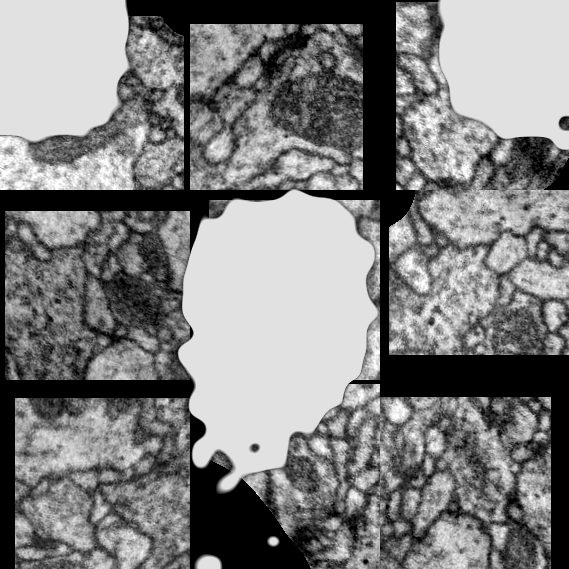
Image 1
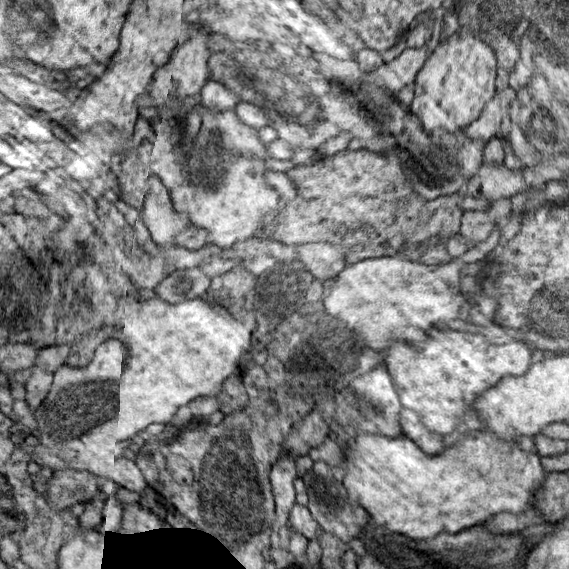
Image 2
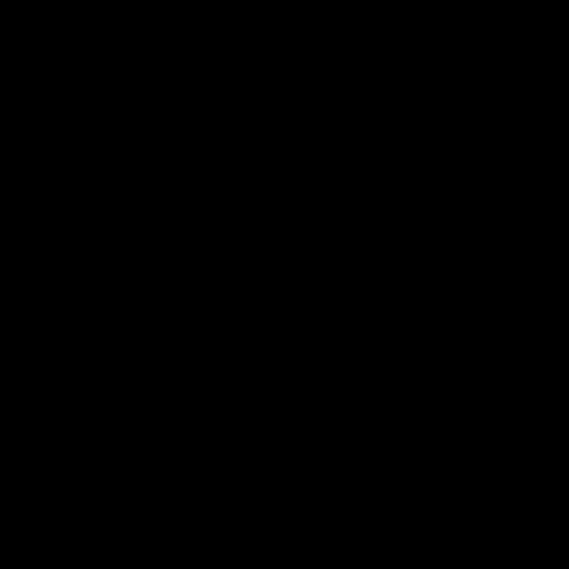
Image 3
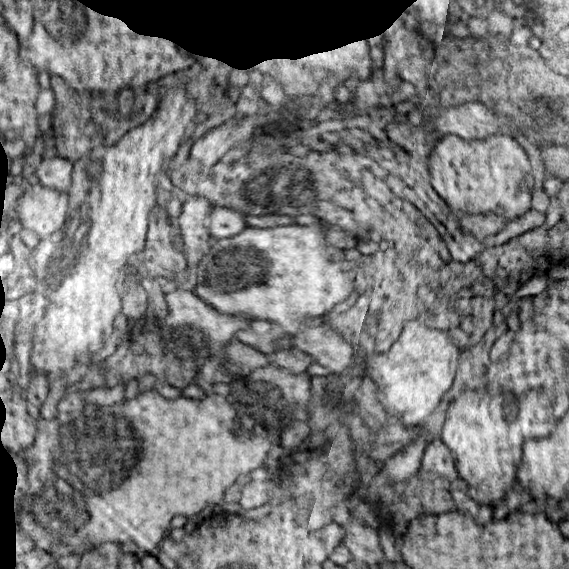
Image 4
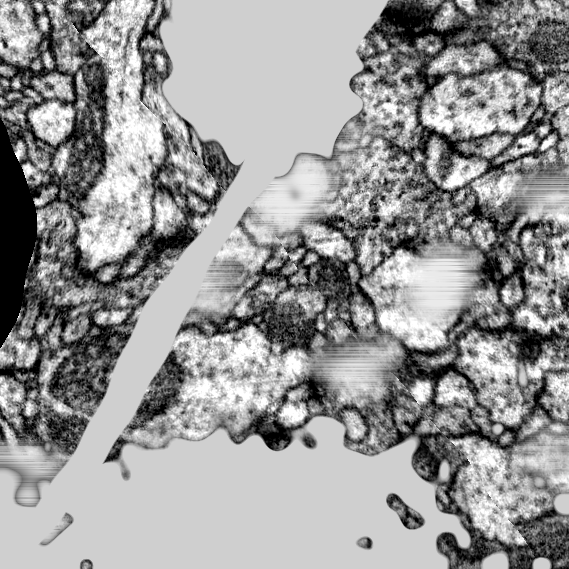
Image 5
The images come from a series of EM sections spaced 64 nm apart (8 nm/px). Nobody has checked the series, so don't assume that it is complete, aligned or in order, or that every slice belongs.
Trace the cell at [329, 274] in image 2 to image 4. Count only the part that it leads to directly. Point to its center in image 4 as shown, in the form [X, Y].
[318, 340]

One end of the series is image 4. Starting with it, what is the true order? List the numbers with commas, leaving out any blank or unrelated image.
4, 5, 1, 2

